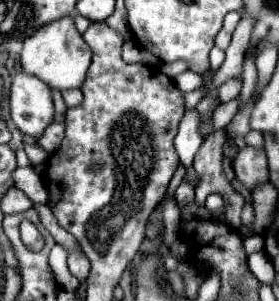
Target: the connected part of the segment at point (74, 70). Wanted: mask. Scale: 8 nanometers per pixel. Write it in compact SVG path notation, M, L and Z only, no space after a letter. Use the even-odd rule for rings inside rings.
M71 17L43 25L35 35L31 35L23 43L23 51L21 51L23 71L27 71L29 75L35 75L37 79L41 79L51 89L57 89L57 91L81 89L89 63L91 63L91 49L77 33Z

